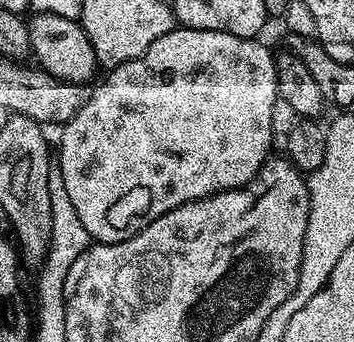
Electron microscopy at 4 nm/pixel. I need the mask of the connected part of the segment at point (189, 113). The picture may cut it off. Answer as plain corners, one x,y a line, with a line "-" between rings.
176,26
168,34
164,34
164,38
156,38
156,42
152,42
152,46
148,46
148,50
140,58
132,58
132,62
124,62
120,66
109,69
105,73
106,77
99,82
93,89
89,89
84,106
80,106
80,110
69,120
68,123
61,125
62,145
56,148
56,163
63,172
64,187
68,190
68,199
72,202
72,206
76,209
76,214
80,217
80,222
84,222
84,230
88,230
91,241
100,244
115,244
116,242
124,242
128,238
132,238
137,232
143,232
152,222
156,222
156,218
160,218
164,214
168,214
168,210
176,210
180,206
184,206
193,200
203,200
209,196
214,196
217,192
227,192
233,188
242,188
246,184
251,184
258,177
260,166
265,160
271,159
272,151
270,147
274,144
274,107
280,104
278,95
278,66
276,63
275,53
270,53
268,49
262,45
261,39
255,38
236,38
236,34
224,34
216,30
196,30
195,28
183,28

